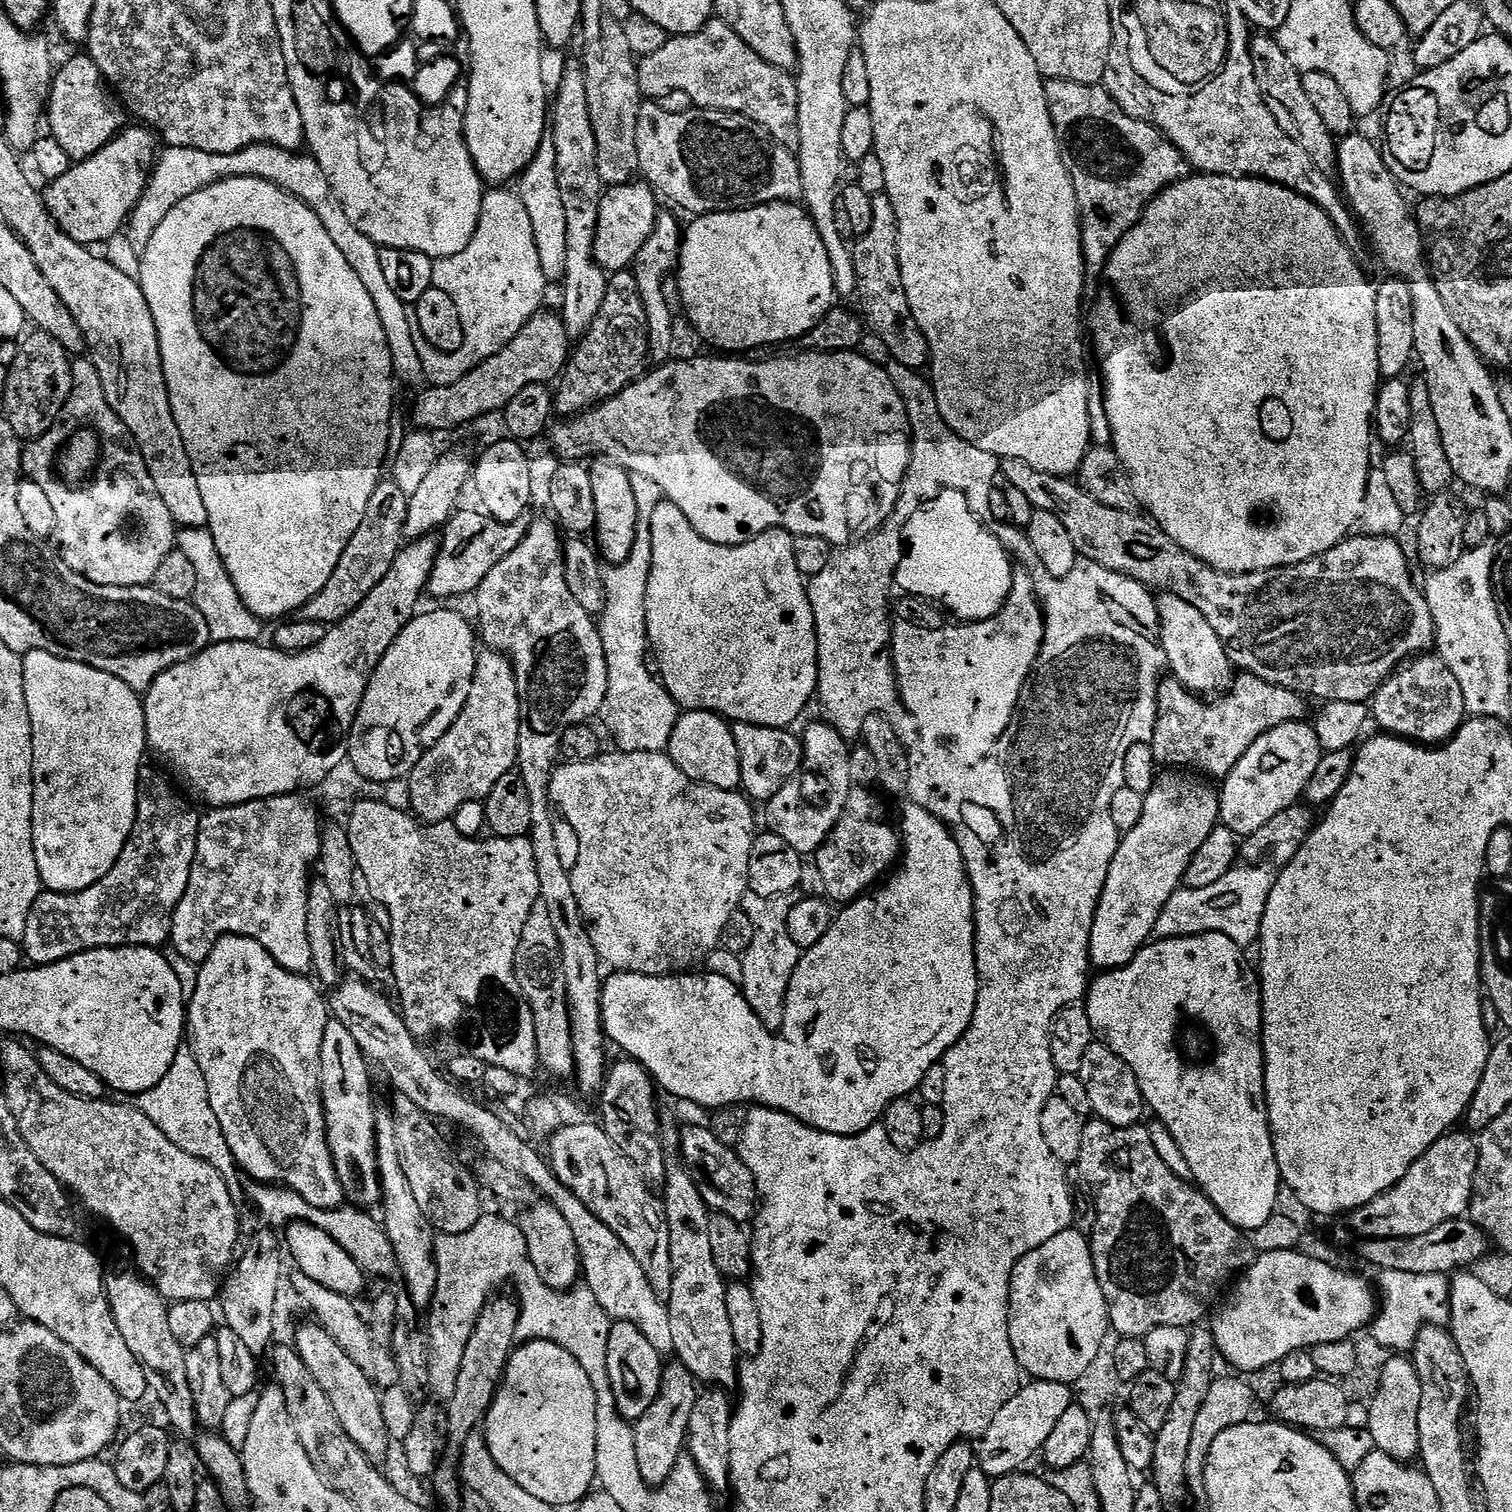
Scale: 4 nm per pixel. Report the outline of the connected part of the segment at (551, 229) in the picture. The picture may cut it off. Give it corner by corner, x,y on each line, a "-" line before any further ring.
550,136
540,143
538,154
524,173
521,173
518,195
526,206
534,229
534,240
538,245
543,276
550,284
563,281
566,268
566,210
563,209
562,190
559,189
557,172
557,151

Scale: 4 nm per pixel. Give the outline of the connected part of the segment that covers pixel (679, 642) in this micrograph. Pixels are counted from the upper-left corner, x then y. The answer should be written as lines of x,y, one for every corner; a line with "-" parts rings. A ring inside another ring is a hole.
668,499
654,509
654,514
650,518
650,534
652,535
652,569
650,582
646,586
646,630
651,651
654,653
654,664
665,690
675,698
681,709
689,712
714,712
729,722
753,724
759,728
791,729
792,723
803,714
804,707
811,700
813,702
819,682
816,619
814,610
810,606
806,578
798,570
798,562
794,559
796,537
784,528
771,528
770,531
758,534
745,544
715,544
702,538
702,534
698,534
698,530
690,526
690,518
686,518
686,514
682,514
682,510
678,510
678,506
674,506
674,502

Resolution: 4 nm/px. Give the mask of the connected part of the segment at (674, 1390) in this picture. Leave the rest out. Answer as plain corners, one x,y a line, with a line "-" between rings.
665,1363
658,1398
650,1406
650,1410
646,1410
646,1414
642,1414
642,1418
635,1421
634,1424
638,1470
648,1485
664,1484
666,1478
670,1478
680,1457
685,1455
686,1441
690,1430
690,1414
694,1411
701,1391
701,1385
694,1378
694,1374
690,1374
690,1370
686,1370
684,1364

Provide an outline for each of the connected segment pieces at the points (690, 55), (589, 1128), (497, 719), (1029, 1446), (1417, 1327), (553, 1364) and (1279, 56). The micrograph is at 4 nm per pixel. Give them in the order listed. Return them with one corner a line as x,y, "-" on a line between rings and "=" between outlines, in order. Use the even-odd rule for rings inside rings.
713,18
702,30
689,36
672,36
662,50
643,57
638,64
641,93
649,101
659,101
671,91
690,94
697,108
717,108
737,112
761,124
775,140
796,150
799,142
799,90
785,69
770,66
726,21
=
599,1123
594,1124
572,1124
560,1129
555,1136
551,1137
549,1148
546,1148
546,1156
552,1165
552,1172
563,1182
566,1187
582,1202
595,1216
638,1258
638,1264
646,1274
650,1286
654,1286
661,1298
666,1298
672,1289
672,1263
670,1262
670,1226
664,1213
664,1206
659,1195
652,1193
644,1181
642,1174
636,1168
634,1162
620,1152
618,1146
610,1140
=
481,651
476,657
472,689
470,698
466,698
466,706
462,706
450,730
446,730
444,737
418,761
411,776
407,777
408,800
413,808
411,811
423,823
445,823
456,816
456,811
460,806
475,800
487,800
490,790
498,786
498,778
502,778
517,767
521,723
520,691
511,660
502,652
=
1038,1379
1028,1383
1012,1395
1010,1402
1006,1402
1002,1410
998,1410
994,1422
979,1441
978,1468
989,1478
1019,1473
1023,1464
1030,1463
1035,1456
1037,1459
1046,1438
1054,1434
1054,1426
1058,1426
1062,1414
1066,1414
1066,1410
1070,1410
1074,1403
1073,1389
1067,1384
=
1380,1272
1378,1278
1378,1292
1382,1303
1370,1325
1370,1333
1382,1347
1393,1348
1391,1351
1396,1354
1407,1353
1415,1349
1418,1334
1424,1327
1449,1323
1450,1280
1447,1275
=
549,1340
521,1343
508,1360
504,1378
482,1428
494,1462
531,1497
563,1510
567,1504
579,1505
593,1491
597,1483
596,1447
600,1429
598,1398
586,1370
578,1366
578,1358
574,1358
570,1350
562,1350
562,1346
=
1253,35
1250,47
1258,90
1266,102
1266,106
1270,106
1270,114
1274,114
1278,126
1282,126
1282,130
1286,130
1286,134
1290,134
1290,138
1294,138
1294,142
1298,142
1298,146
1302,146
1302,150
1306,150
1306,154
1310,154
1310,158
1314,158
1314,162
1323,172
1335,173
1338,168
1336,162
1337,137
1326,128
1321,115
1314,110
1314,105
1310,102
1309,95
1306,94
1301,72
1286,58
1286,52
1282,50
1278,40
1271,35

